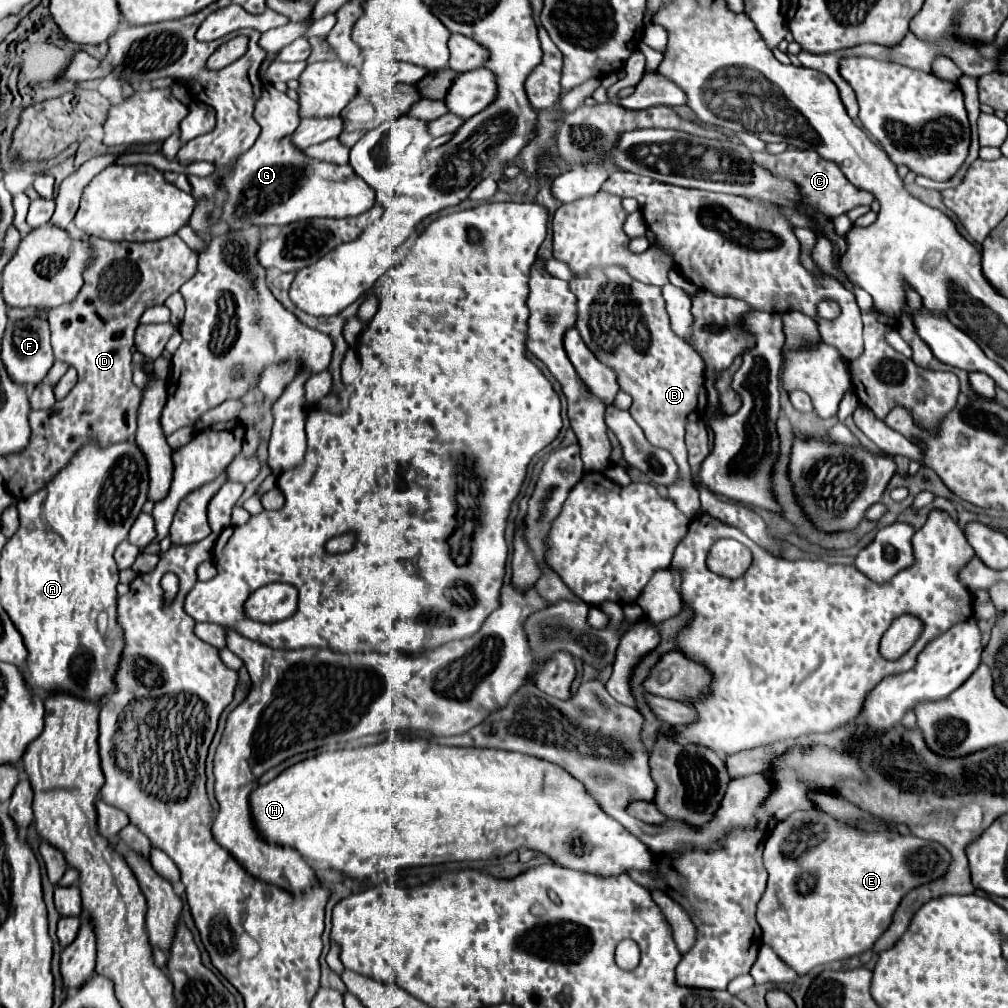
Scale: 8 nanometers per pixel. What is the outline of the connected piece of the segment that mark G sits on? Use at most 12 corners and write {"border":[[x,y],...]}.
{"border":[[266,87],[256,143],[222,179],[230,229],[368,211],[350,165],[290,141],[298,103]]}

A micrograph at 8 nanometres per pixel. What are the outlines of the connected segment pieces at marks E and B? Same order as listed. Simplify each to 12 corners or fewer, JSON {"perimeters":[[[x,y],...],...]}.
{"perimeters":[[[824,811],[764,847],[762,941],[800,977],[872,951],[950,853]],[[622,267],[572,279],[576,329],[632,397],[630,413],[700,499],[684,429],[706,381],[660,287]]]}

